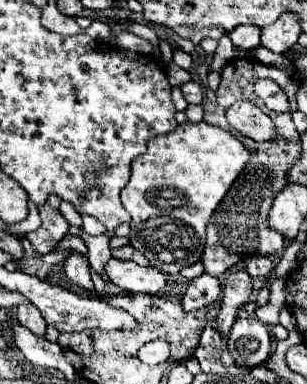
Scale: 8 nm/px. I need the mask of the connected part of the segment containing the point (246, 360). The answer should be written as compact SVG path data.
M240 317L228 335L228 349L238 367L256 367L270 357L270 333L256 317Z

